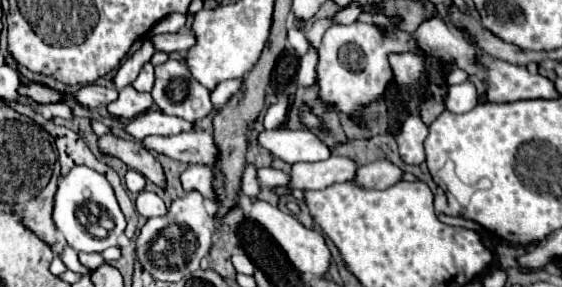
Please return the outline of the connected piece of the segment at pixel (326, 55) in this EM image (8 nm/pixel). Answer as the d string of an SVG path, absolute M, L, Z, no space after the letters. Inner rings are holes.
M355 21L351 25L333 25L325 31L323 41L319 45L321 61L317 65L319 75L319 93L327 103L337 105L345 113L353 113L367 105L369 101L379 99L385 93L387 83L393 79L387 53L415 51L417 43L413 35L401 31L393 33L393 37L381 37L373 25Z

